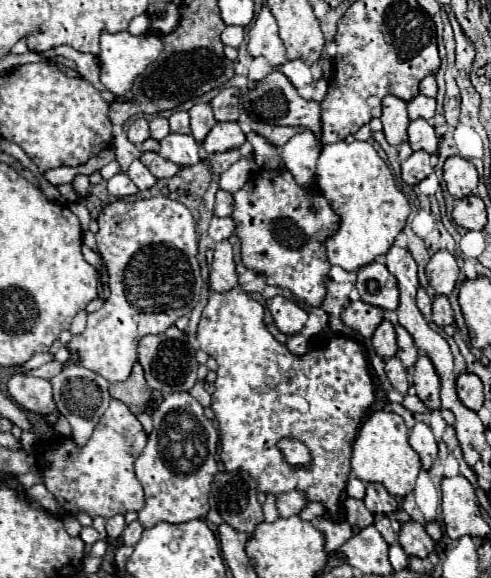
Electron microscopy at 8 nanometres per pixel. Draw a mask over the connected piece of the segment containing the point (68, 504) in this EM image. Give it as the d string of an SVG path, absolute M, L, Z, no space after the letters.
M112 400L82 450L72 440L60 440L60 444L44 448L44 484L72 516L86 512L90 516L112 518L130 510L138 512L144 506L144 492L134 474L134 460L140 456L144 444L146 432L142 424L120 400Z

